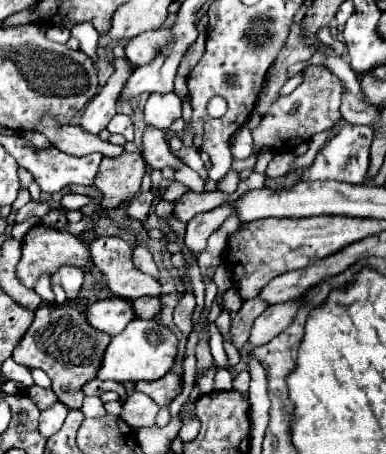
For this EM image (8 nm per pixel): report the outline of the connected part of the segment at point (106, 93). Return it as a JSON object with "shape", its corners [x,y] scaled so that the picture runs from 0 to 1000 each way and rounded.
{"shape":[[[301,128],[295,145],[301,145],[295,163],[259,194],[259,203],[244,211],[244,220],[223,233],[212,264],[207,264],[207,278],[218,278],[218,286],[228,286],[238,295],[254,295],[290,264],[290,256],[301,251],[306,207],[342,163],[342,141],[332,128]]]}

